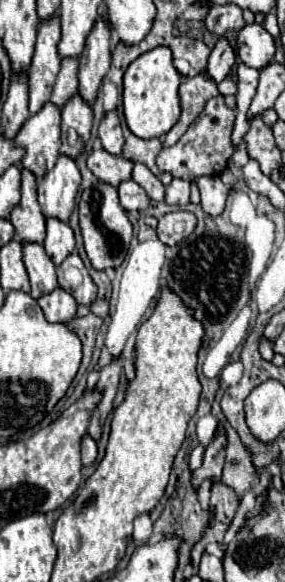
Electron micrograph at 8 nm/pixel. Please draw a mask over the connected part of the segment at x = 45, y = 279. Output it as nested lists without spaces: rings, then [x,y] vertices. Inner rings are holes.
[[[24,242],[24,264],[32,284],[32,298],[40,298],[40,294],[48,294],[58,286],[56,266],[44,252],[42,244]]]

